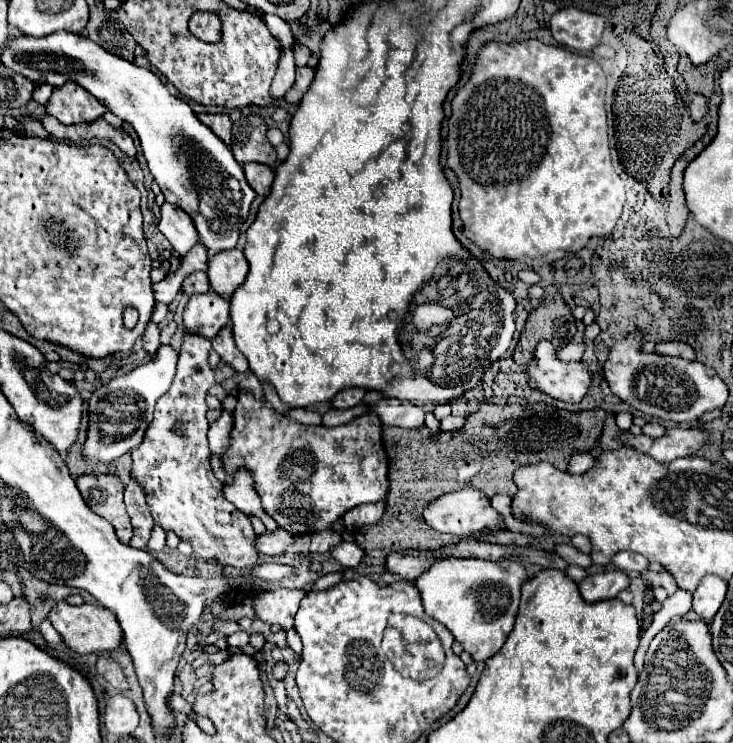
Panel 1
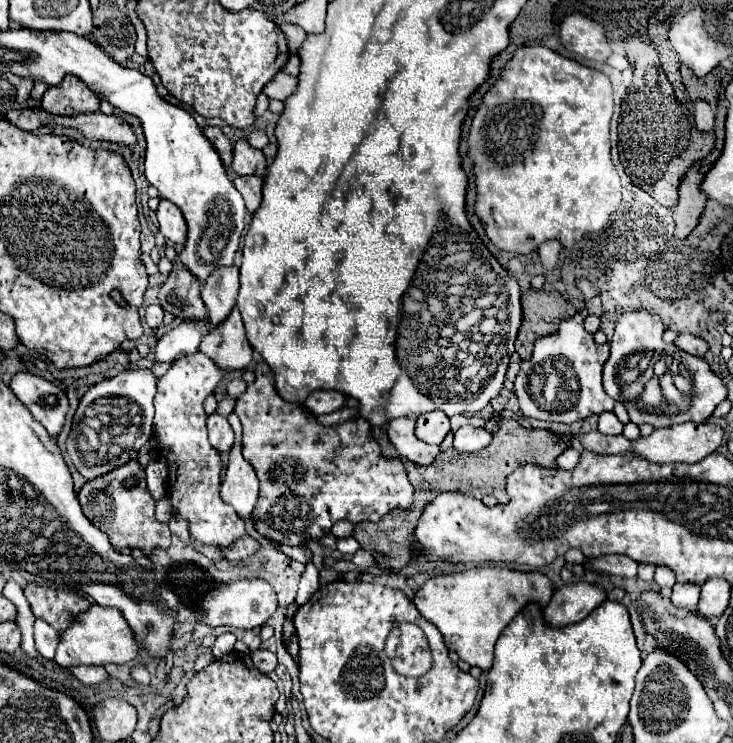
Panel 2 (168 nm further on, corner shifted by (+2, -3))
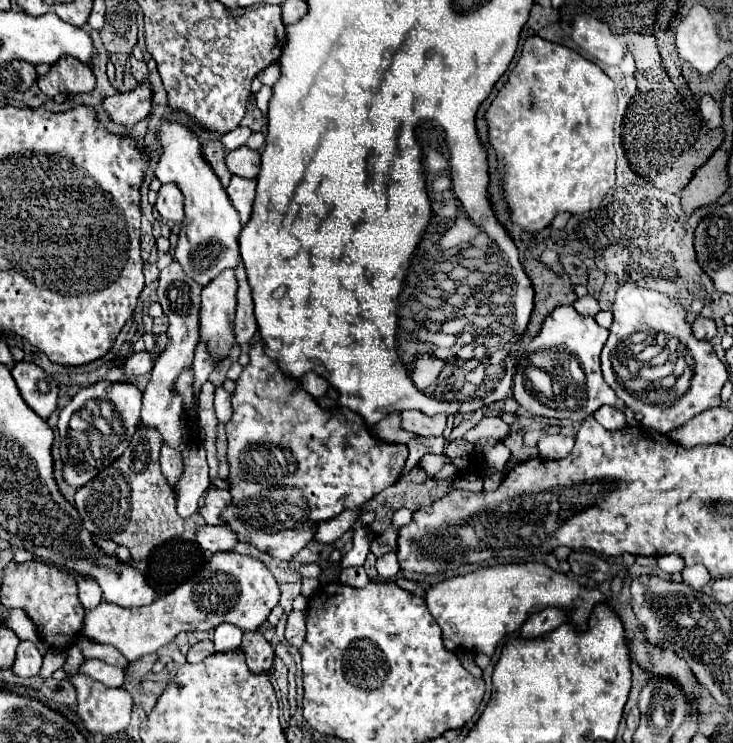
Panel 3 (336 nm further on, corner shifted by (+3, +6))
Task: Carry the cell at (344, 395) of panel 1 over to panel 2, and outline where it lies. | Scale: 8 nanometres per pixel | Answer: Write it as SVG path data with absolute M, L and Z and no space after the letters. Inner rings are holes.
M318 390L318 392L312 392L310 398L306 398L306 408L310 414L314 416L320 416L320 414L332 414L336 410L340 410L346 402L346 396L340 394L340 392L334 392L334 390Z

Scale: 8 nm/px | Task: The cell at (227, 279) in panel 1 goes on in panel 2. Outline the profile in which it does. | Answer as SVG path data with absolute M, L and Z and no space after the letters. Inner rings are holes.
M224 266L214 270L202 286L202 300L208 308L212 326L220 324L236 306L240 292L240 272L236 266Z

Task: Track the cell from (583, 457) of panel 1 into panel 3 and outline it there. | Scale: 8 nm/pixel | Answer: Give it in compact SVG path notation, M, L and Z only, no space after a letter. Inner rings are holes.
M543 435L539 439L539 443L537 443L537 449L539 449L541 457L561 459L561 457L571 453L573 445L575 445L573 437L567 437L567 435Z

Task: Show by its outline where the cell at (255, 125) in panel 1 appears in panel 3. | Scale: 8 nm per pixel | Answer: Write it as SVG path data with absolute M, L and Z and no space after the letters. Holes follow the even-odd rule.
M239 147L239 149L233 149L231 153L227 153L225 163L227 163L227 169L231 171L231 175L255 179L259 173L259 165L261 165L259 157L261 157L259 151L253 151L249 147Z

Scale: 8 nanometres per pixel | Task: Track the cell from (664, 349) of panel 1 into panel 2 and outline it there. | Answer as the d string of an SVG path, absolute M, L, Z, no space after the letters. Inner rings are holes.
M678 334L678 338L674 340L674 346L678 346L680 350L684 350L692 356L704 356L708 350L708 344L702 338L690 336L690 334Z

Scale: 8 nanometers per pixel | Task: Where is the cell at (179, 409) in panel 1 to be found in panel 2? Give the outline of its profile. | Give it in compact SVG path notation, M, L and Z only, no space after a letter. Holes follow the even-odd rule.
M194 352L176 360L170 370L158 380L158 394L154 398L156 416L152 432L158 440L160 454L168 464L168 500L170 508L188 522L188 532L196 542L206 546L228 548L238 538L246 536L244 520L232 506L220 498L220 470L222 462L218 452L210 448L206 436L208 414L202 402L214 392L216 384L228 374L212 358L202 352Z

